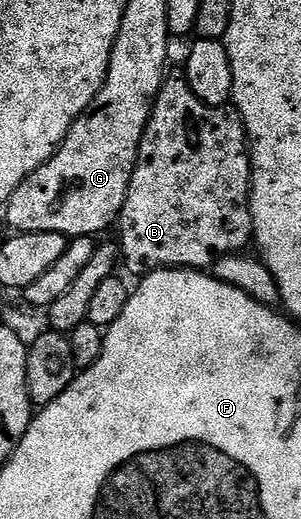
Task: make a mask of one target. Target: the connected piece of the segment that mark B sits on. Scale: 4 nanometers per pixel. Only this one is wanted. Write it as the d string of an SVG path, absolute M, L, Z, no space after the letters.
M183 77L166 78L149 113L149 124L141 138L137 164L129 192L119 216L123 267L136 277L170 267L209 269L224 255L235 255L254 242L249 188L253 165L245 133L245 122L232 106L208 107L189 88Z

